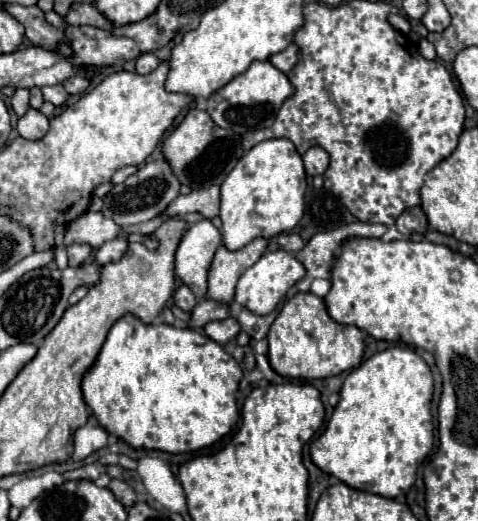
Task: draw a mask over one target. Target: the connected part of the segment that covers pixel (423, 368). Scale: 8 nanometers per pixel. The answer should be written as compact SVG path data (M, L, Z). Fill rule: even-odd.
M389 347L353 369L321 437L311 443L313 463L353 489L381 497L405 495L417 469L433 449L433 375L429 365L407 347Z

